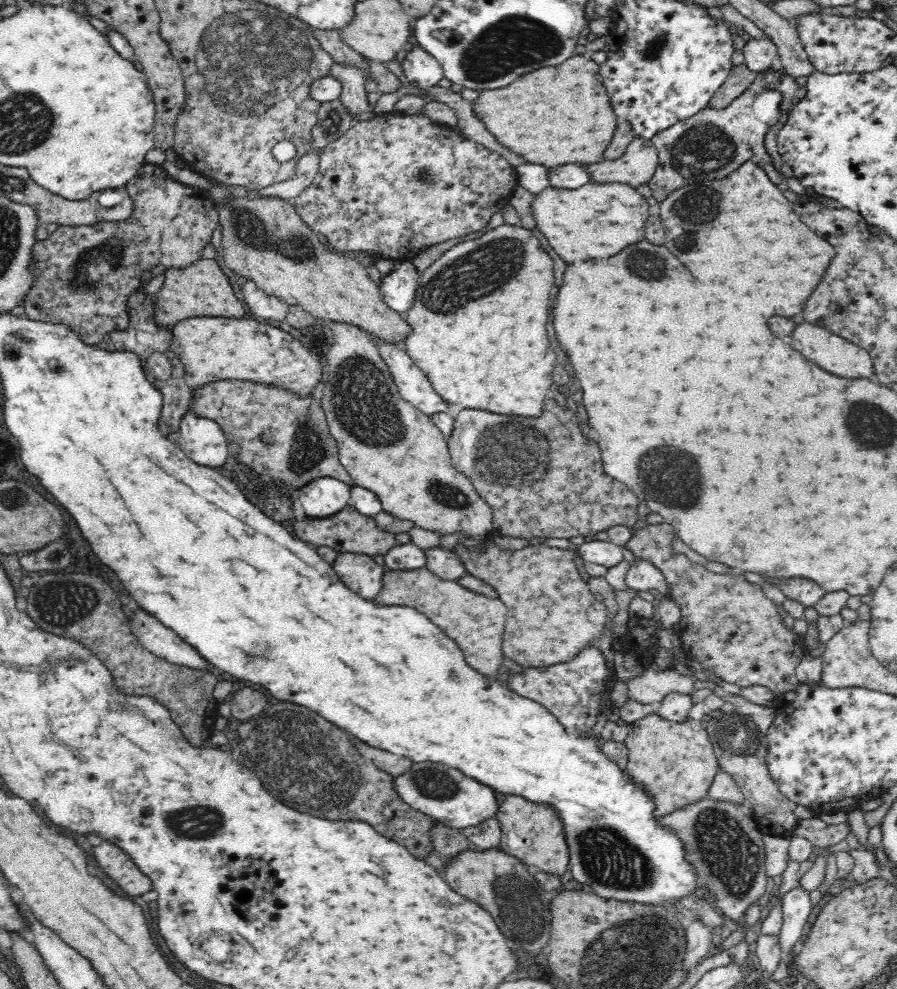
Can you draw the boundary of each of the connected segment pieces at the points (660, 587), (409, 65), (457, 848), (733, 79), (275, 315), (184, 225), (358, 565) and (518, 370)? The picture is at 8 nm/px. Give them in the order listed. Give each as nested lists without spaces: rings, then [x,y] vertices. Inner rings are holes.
[[[636,558],[631,562],[626,576],[628,587],[634,591],[660,591],[660,597],[668,595],[664,573],[654,566],[654,563]]]
[[[418,45],[402,53],[400,63],[407,84],[420,89],[430,89],[444,78],[441,64]]]
[[[436,822],[429,830],[433,848],[445,860],[470,848],[470,842],[459,828],[449,827]]]
[[[746,63],[734,65],[724,81],[709,101],[714,110],[728,108],[736,97],[739,97],[757,77],[757,73],[750,70]]]
[[[250,280],[242,286],[242,294],[244,294],[244,300],[248,302],[248,308],[252,310],[252,314],[256,314],[260,318],[284,321],[285,316],[289,313],[291,306],[288,303],[262,292]]]
[[[148,163],[142,166],[142,170],[138,172],[136,178],[128,181],[124,186],[129,192],[133,200],[133,211],[131,215],[122,221],[114,221],[112,224],[106,224],[106,230],[96,230],[96,224],[80,225],[80,226],[64,226],[60,225],[54,232],[50,233],[46,240],[36,241],[32,246],[32,262],[36,263],[34,271],[39,278],[34,282],[34,286],[30,288],[26,298],[24,298],[25,313],[30,320],[48,321],[52,324],[65,324],[67,328],[71,328],[71,332],[79,337],[84,344],[91,346],[96,345],[103,340],[105,336],[110,336],[112,331],[123,331],[129,325],[129,316],[127,313],[127,300],[131,294],[140,290],[152,278],[162,275],[164,270],[168,267],[186,268],[190,266],[195,260],[200,260],[202,256],[202,249],[206,243],[210,243],[212,232],[219,223],[218,211],[214,200],[212,199],[209,190],[202,187],[190,187],[183,185],[174,177],[170,176],[166,169],[161,165]]]
[[[338,553],[334,570],[352,592],[366,600],[374,598],[382,588],[384,569],[367,554]]]
[[[504,223],[476,240],[452,246],[420,273],[414,304],[404,313],[412,332],[402,345],[414,364],[428,377],[434,390],[446,402],[462,404],[464,408],[486,408],[496,414],[540,416],[556,362],[556,352],[550,350],[546,328],[548,302],[554,288],[554,262],[540,246],[540,240],[519,223]],[[478,280],[484,280],[484,290],[472,290],[478,286]],[[460,290],[462,304],[444,304]]]

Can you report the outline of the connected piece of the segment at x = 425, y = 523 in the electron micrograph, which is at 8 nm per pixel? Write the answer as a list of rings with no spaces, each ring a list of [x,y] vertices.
[[[332,322],[331,331],[333,343],[325,354],[328,384],[322,396],[322,408],[330,434],[336,438],[340,448],[339,462],[349,473],[353,485],[378,494],[383,511],[396,519],[410,521],[440,536],[461,532],[472,538],[489,540],[495,533],[492,509],[476,492],[470,480],[454,469],[447,439],[432,422],[431,415],[424,414],[418,407],[400,398],[388,365],[380,356],[369,332],[344,322]]]

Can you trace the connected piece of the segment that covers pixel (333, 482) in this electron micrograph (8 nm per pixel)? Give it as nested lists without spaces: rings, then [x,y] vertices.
[[[331,477],[312,480],[298,490],[304,514],[312,519],[337,514],[350,504],[350,488],[350,485]]]

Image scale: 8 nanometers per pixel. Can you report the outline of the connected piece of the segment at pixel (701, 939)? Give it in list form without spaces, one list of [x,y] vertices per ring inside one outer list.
[[[692,920],[686,922],[686,956],[684,956],[684,971],[693,972],[702,958],[710,949],[711,935],[702,921]]]

